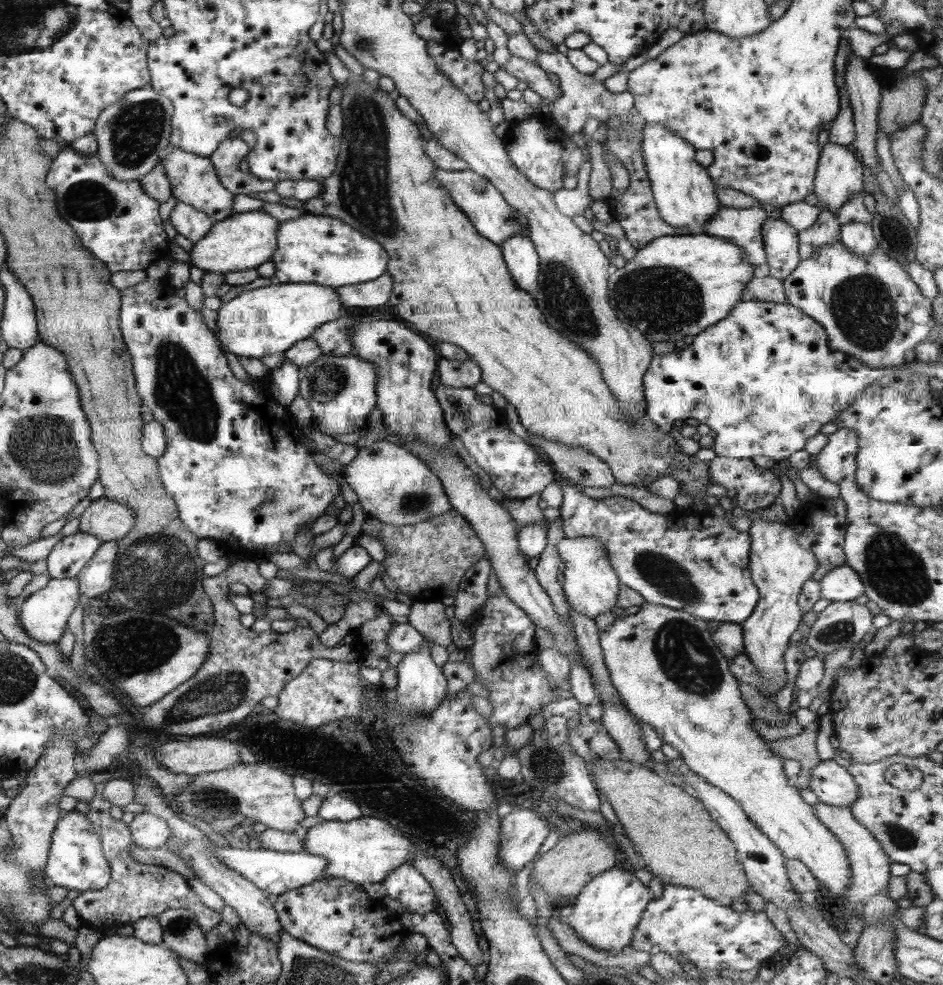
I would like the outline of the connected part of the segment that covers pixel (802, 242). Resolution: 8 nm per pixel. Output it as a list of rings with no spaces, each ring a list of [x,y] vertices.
[[[819,204],[819,217],[810,228],[801,230],[799,238],[800,259],[807,259],[815,253],[818,247],[835,243],[839,240],[841,222],[837,213]]]

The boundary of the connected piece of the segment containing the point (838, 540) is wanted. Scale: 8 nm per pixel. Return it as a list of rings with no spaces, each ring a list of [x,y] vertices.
[[[814,494],[813,499],[806,505],[800,505],[800,511],[796,517],[788,517],[788,526],[792,526],[796,533],[796,540],[804,550],[809,550],[818,561],[817,569],[812,578],[809,578],[802,587],[798,597],[798,604],[804,613],[812,610],[812,606],[817,600],[822,598],[820,581],[825,574],[832,569],[846,564],[845,552],[842,550],[846,530],[846,503],[840,498],[824,498]]]

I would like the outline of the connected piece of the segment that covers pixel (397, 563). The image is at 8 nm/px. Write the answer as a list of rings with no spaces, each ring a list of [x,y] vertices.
[[[454,509],[428,521],[405,526],[384,524],[366,515],[361,534],[374,536],[382,542],[386,552],[386,572],[396,582],[400,592],[412,600],[441,601],[445,596],[455,596],[466,572],[485,554],[476,531]]]

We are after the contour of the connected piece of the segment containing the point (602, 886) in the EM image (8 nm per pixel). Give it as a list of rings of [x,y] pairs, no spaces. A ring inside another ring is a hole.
[[[614,867],[592,878],[580,895],[573,899],[574,909],[567,924],[580,942],[584,940],[594,949],[619,953],[632,943],[642,913],[652,898],[653,892],[634,873]]]

